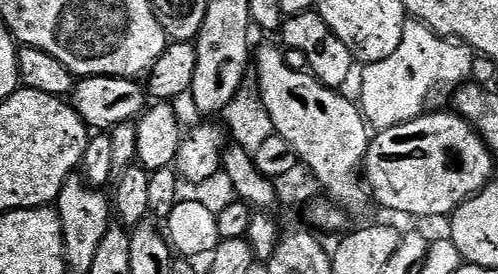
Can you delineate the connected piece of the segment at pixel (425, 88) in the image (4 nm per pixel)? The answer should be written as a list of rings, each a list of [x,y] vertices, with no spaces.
[[[408,20],[401,35],[401,43],[389,59],[370,62],[359,85],[357,104],[366,120],[376,130],[397,127],[414,117],[423,116],[428,108],[427,100],[434,89],[442,85],[458,87],[468,80],[471,68],[477,60],[471,46],[455,39],[440,37],[422,21]]]

